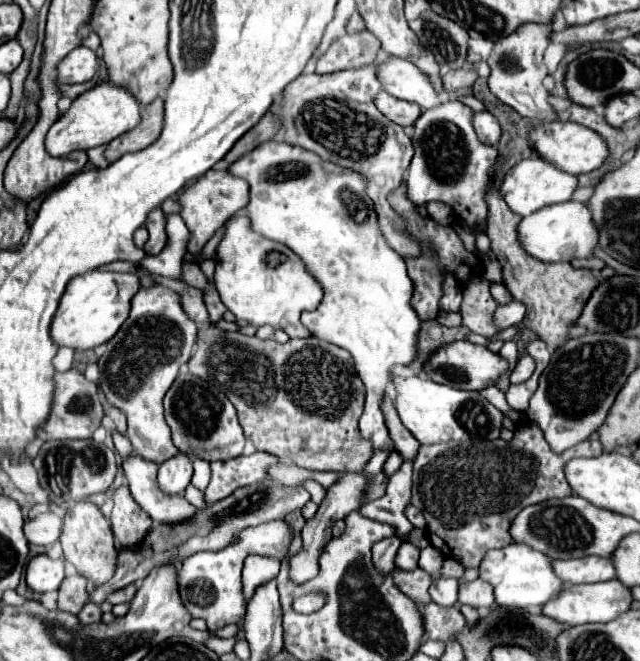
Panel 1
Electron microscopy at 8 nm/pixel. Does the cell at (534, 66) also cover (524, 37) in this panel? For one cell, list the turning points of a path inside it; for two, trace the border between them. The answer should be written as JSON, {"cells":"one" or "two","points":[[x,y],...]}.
{"cells":"one","points":[[525,53]]}

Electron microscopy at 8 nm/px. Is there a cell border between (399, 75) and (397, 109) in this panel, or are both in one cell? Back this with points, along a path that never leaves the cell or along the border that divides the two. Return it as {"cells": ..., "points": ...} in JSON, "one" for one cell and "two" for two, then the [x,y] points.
{"cells":"two","points":[[382,89],[385,89],[395,98],[418,104],[422,111]]}

